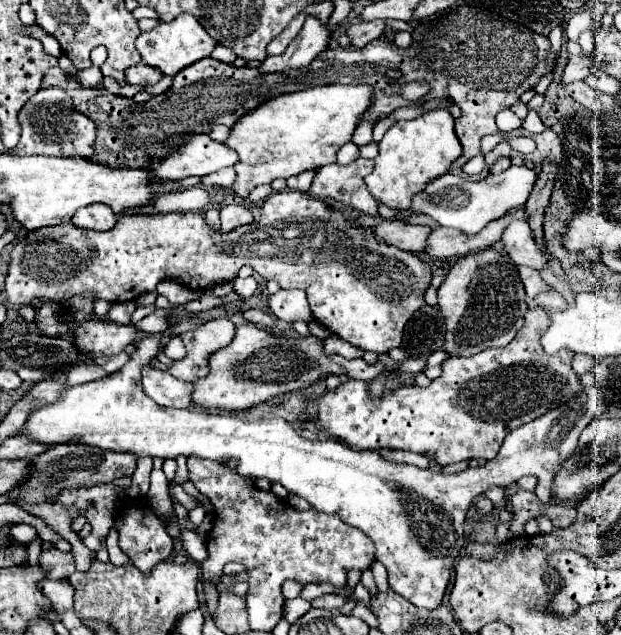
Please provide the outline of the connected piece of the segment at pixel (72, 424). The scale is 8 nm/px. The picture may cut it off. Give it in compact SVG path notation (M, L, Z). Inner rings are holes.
M183 320L181 324L173 326L161 334L145 336L137 344L137 352L133 354L133 360L121 368L121 372L115 372L113 376L105 376L105 380L87 382L79 386L69 386L59 392L59 398L51 404L43 404L41 400L33 400L31 412L23 424L23 428L17 432L17 436L29 438L33 442L41 444L87 444L97 446L111 452L131 452L135 456L151 456L151 458L177 458L177 456L197 456L207 458L213 462L229 462L237 460L235 472L243 478L265 478L271 484L277 480L287 488L287 492L297 494L305 498L315 510L321 512L339 512L341 518L349 524L359 528L363 534L367 534L375 544L375 558L387 568L389 574L389 586L393 592L409 600L411 604L419 608L437 608L443 600L443 594L447 590L447 584L451 580L451 568L455 560L461 554L461 548L465 544L465 516L475 500L475 496L483 494L491 486L511 486L521 476L533 474L537 476L537 498L543 504L551 504L551 480L557 464L561 464L577 446L577 438L581 430L591 424L595 418L601 418L605 412L605 388L597 382L593 386L585 386L575 398L569 402L549 410L547 414L535 418L533 422L523 424L521 428L511 430L505 436L505 442L501 446L501 452L489 460L481 468L467 468L459 474L441 474L439 470L423 470L411 464L397 464L391 460L385 460L377 450L351 450L345 448L345 444L335 440L309 440L299 436L293 426L283 418L263 418L263 420L241 420L237 416L229 414L211 414L197 408L165 408L157 402L149 400L145 392L141 390L141 368L149 364L151 358L159 352L159 340L167 334L181 334L185 330L193 328L193 322Z

